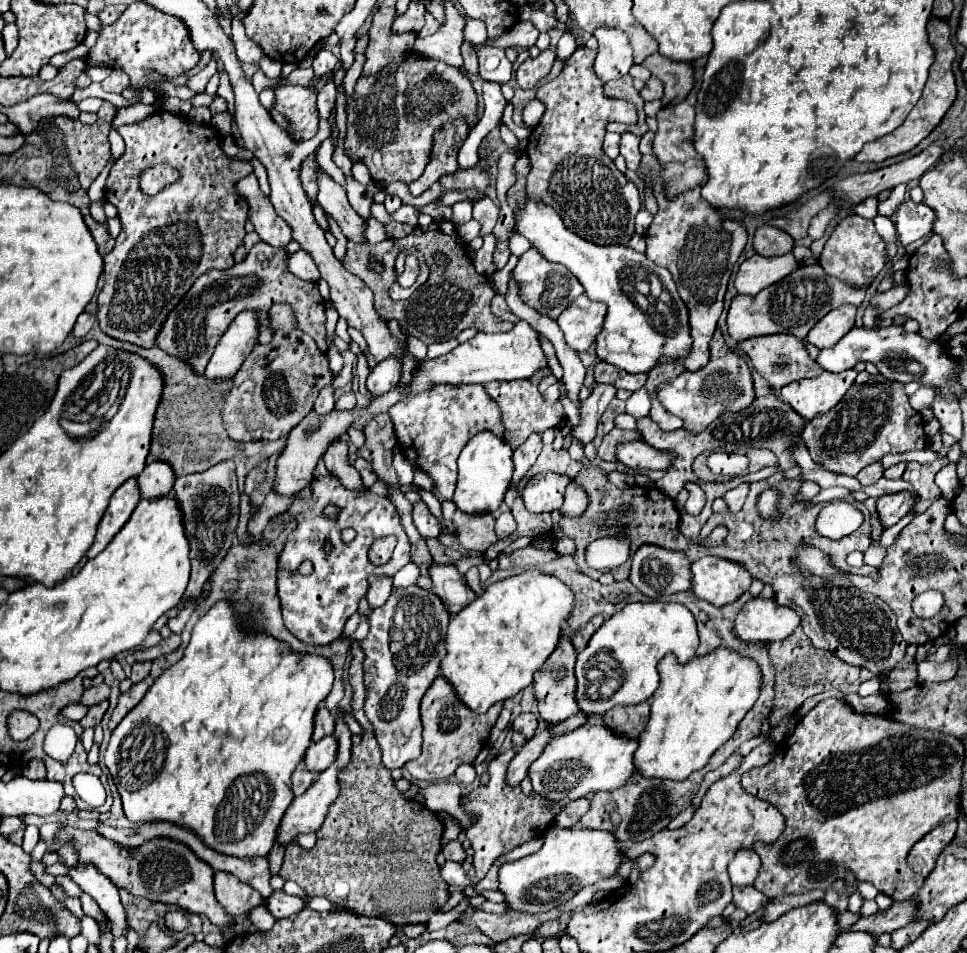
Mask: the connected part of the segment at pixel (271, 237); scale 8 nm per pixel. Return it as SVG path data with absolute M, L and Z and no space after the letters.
M254 173L236 183L236 193L240 193L248 203L248 217L260 239L272 247L286 247L292 239L292 229L288 227L288 223L284 223L284 219L276 215L268 195L260 191Z

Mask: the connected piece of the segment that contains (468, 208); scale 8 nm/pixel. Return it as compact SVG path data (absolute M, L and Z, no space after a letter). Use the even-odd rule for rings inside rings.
M454 203L452 205L452 221L456 225L462 225L462 223L468 223L472 219L472 203Z

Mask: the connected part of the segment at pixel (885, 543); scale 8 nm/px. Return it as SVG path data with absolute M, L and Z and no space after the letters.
M908 513L908 517L904 517L904 519L900 519L896 525L888 528L880 538L880 545L884 548L888 548L890 545L895 543L898 535L912 521L912 513Z

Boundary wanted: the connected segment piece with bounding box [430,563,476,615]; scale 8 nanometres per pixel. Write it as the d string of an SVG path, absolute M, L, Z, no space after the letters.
M432 563L430 577L434 583L432 591L444 601L444 605L448 607L448 611L452 611L452 615L456 615L462 607L466 607L476 599L476 593L466 585L464 575L454 565Z

